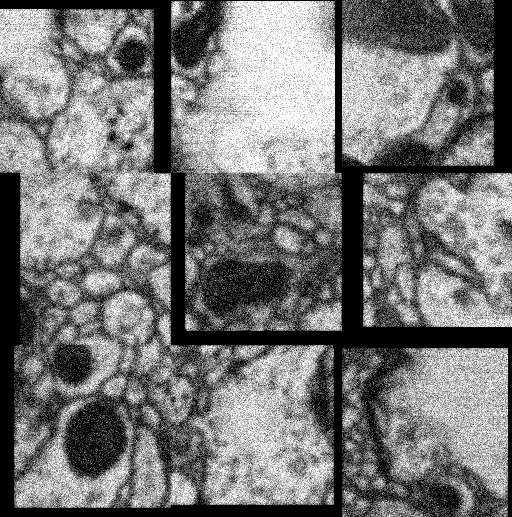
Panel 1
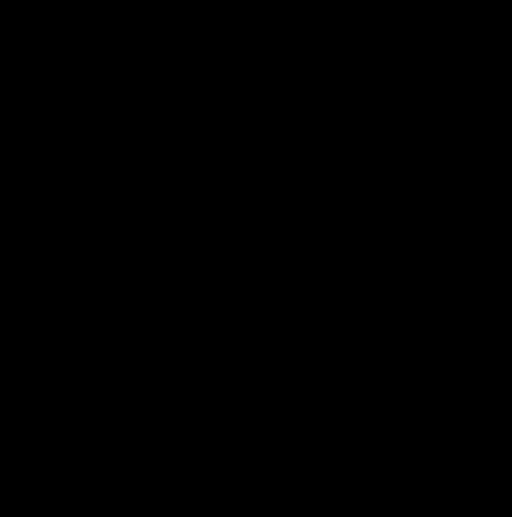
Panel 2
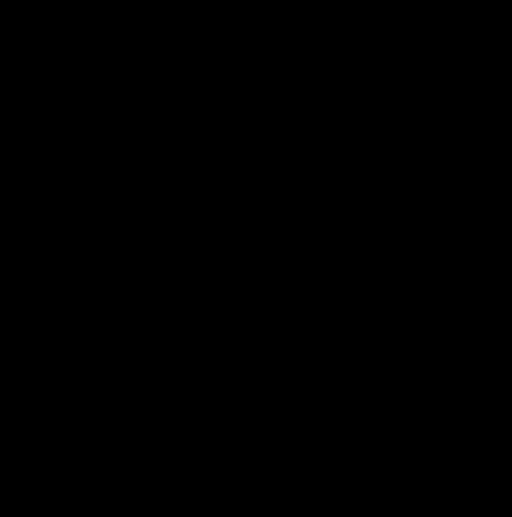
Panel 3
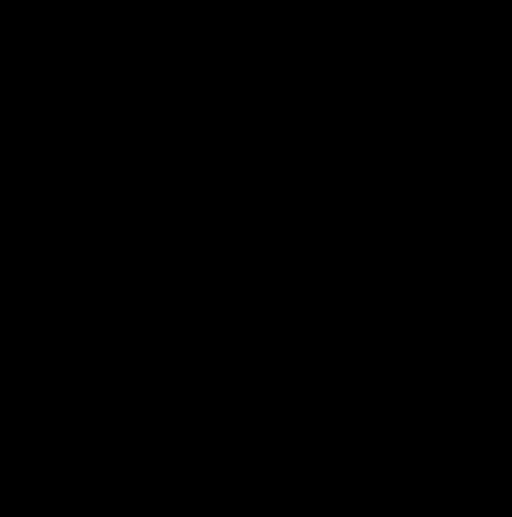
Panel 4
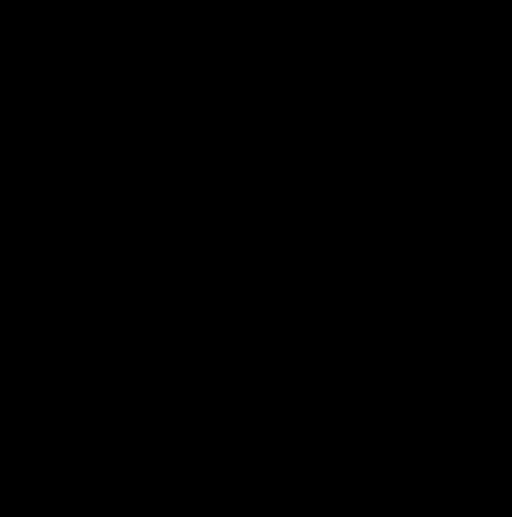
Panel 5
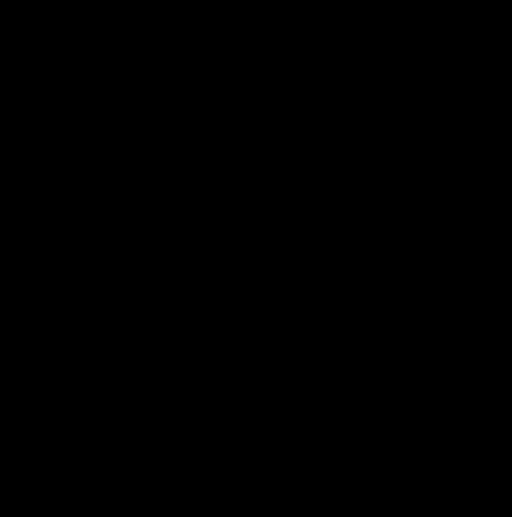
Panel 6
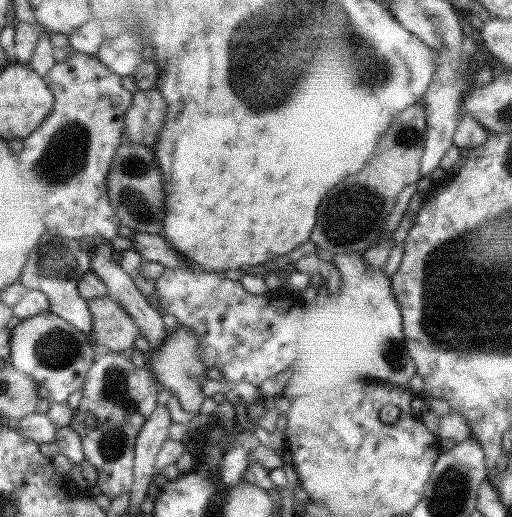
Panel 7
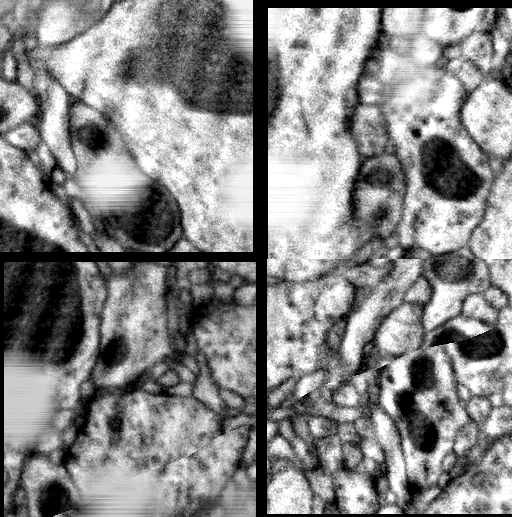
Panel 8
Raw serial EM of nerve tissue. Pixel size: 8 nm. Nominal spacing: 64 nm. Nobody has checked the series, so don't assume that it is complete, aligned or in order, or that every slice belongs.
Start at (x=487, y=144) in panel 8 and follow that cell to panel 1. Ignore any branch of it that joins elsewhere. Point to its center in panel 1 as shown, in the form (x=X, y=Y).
(x=36, y=86)

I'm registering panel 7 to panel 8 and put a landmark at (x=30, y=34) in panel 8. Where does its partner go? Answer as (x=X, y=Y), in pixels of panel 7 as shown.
(x=464, y=35)

